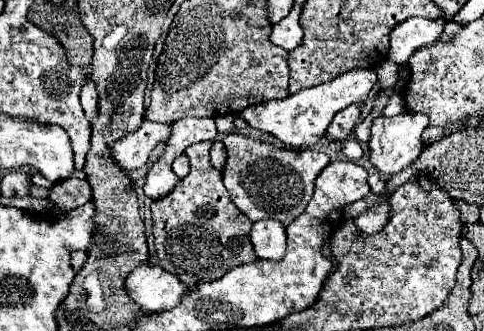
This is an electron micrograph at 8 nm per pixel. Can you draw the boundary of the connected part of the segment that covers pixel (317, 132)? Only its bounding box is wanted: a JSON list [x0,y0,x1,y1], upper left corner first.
[240,69,377,149]

